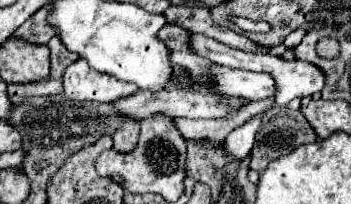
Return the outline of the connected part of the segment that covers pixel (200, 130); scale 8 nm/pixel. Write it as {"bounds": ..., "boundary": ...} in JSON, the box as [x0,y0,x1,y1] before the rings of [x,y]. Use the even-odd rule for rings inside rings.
{"bounds":[175,98,273,146],"boundary":[[[273,98],[269,100],[259,100],[259,102],[249,102],[235,114],[221,118],[221,120],[187,120],[187,118],[175,118],[175,128],[183,132],[183,138],[193,138],[193,140],[209,140],[215,146],[219,146],[231,130],[247,122],[251,116],[265,112],[273,106]]]}

